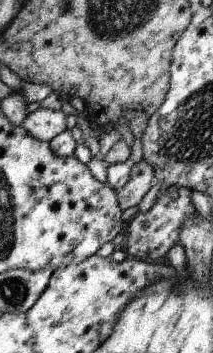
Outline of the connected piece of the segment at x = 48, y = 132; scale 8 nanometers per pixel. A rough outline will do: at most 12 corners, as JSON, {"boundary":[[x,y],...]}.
{"boundary":[[41,107],[23,122],[27,134],[51,142],[68,130],[61,109]]}

